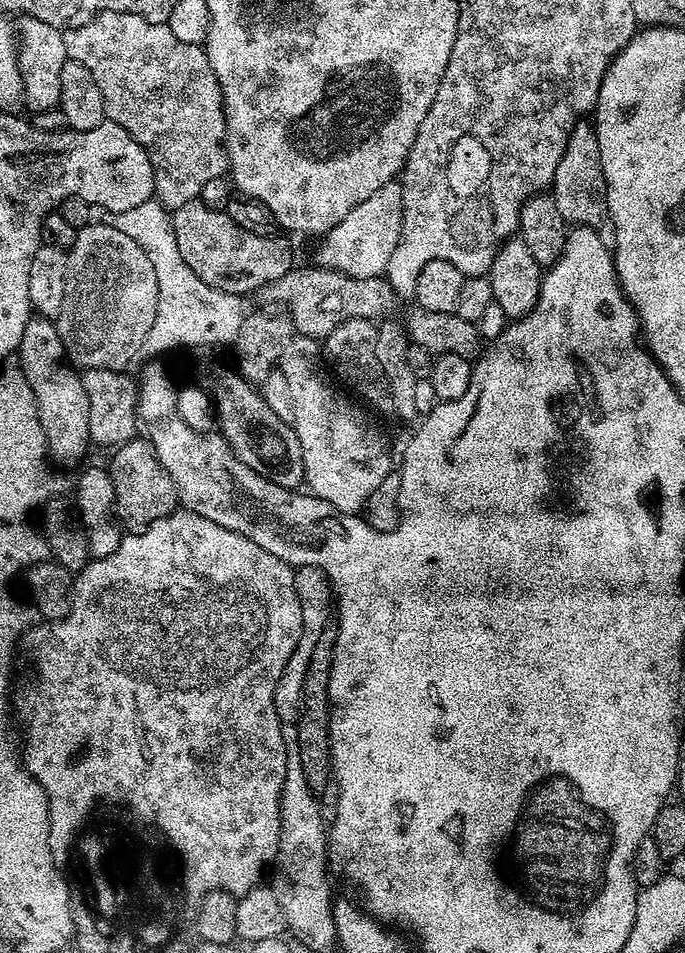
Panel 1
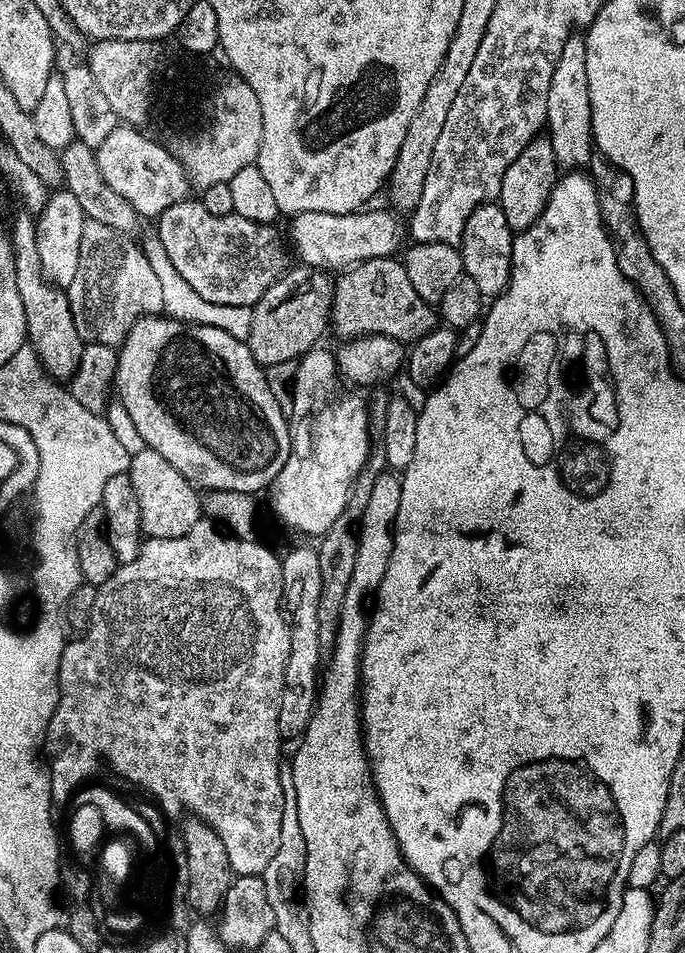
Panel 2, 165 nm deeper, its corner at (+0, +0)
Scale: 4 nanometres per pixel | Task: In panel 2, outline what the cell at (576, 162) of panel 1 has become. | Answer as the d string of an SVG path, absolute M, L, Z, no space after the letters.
M569 39L568 45L562 50L554 66L554 78L550 78L550 94L546 94L546 110L548 111L546 135L552 142L557 165L564 170L583 169L594 155L590 82L586 82L586 46L583 39Z

